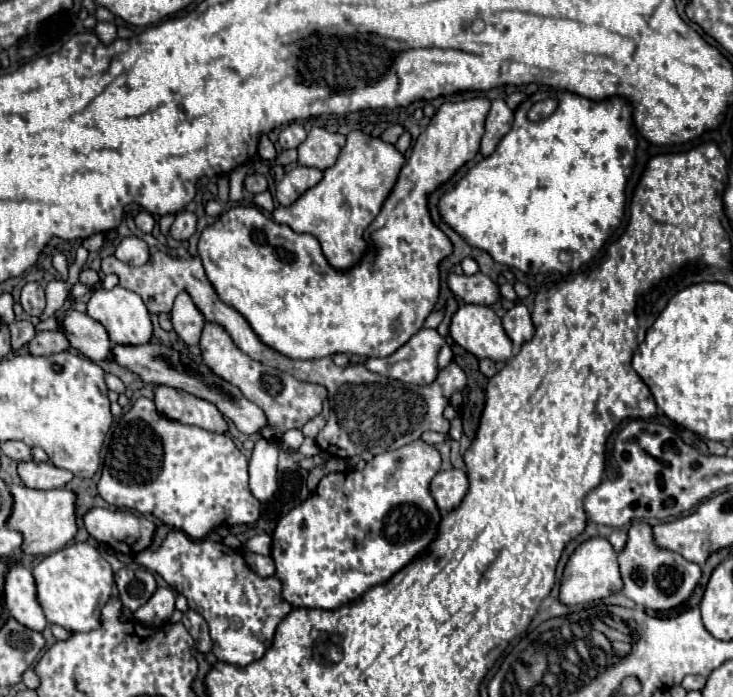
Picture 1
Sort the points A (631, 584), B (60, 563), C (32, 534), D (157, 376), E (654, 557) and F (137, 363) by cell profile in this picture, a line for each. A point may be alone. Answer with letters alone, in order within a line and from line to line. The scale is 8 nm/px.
A E
B
C
D F

